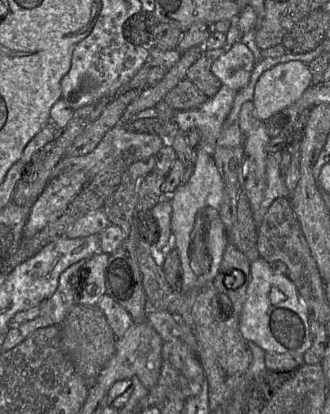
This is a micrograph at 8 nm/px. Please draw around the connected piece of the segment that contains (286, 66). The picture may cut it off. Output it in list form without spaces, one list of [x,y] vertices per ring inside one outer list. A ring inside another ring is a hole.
[[[301,61],[280,63],[265,71],[256,83],[254,117],[266,121],[276,112],[295,103],[312,85],[308,64]]]

